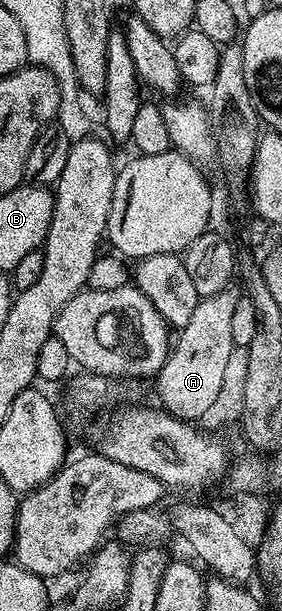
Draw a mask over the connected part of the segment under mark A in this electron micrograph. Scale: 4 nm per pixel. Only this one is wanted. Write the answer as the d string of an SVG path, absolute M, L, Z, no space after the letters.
M230 285L214 295L206 295L195 305L195 313L187 320L187 325L176 332L169 356L165 359L160 371L155 376L157 382L157 399L164 410L177 419L186 421L201 421L205 414L212 412L216 406L219 391L224 388L224 378L231 370L229 363L235 354L233 338L231 337L231 320L235 305L243 298L240 290Z

